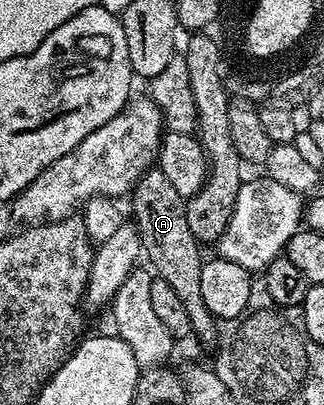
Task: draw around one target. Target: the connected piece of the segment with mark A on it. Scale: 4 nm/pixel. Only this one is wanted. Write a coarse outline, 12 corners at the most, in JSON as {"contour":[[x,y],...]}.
{"contour":[[160,167],[131,189],[148,267],[207,336],[202,249],[187,226],[186,197]]}

